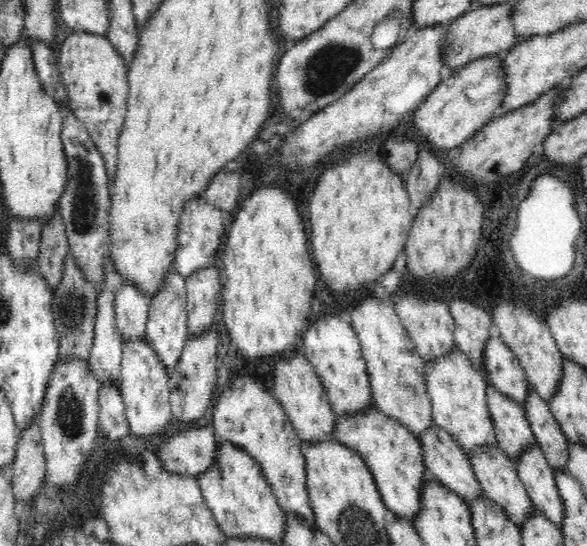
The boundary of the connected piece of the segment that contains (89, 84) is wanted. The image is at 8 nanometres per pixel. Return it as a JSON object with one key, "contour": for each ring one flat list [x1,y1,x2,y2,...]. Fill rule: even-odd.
{"contour":[[87,31,72,32,62,44,58,57,60,74,66,86,70,108,83,123,87,134,101,151,109,175,114,183,118,165,118,138,125,122,128,99,128,68,106,35]]}

